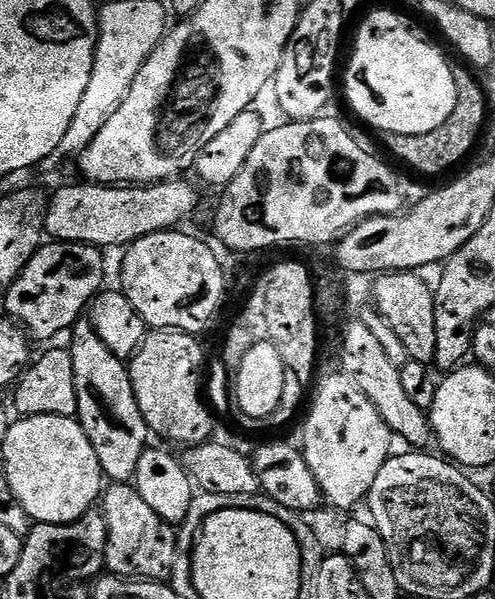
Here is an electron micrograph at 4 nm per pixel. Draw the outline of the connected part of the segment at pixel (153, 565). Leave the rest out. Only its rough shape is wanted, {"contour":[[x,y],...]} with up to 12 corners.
{"contour":[[134,483],[102,493],[112,576],[170,581],[176,529]]}

